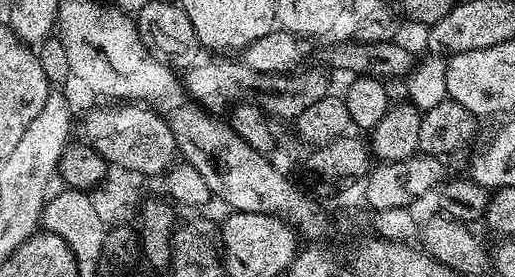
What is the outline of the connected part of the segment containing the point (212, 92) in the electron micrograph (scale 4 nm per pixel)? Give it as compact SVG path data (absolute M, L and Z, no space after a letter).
M207 61L204 65L196 63L186 70L185 88L190 100L216 115L222 114L227 104L226 109L235 102L254 102L268 118L294 119L312 103L317 103L317 99L329 96L326 75L319 69L307 68L300 68L292 74L258 73L242 63L235 62L234 65L231 61Z

